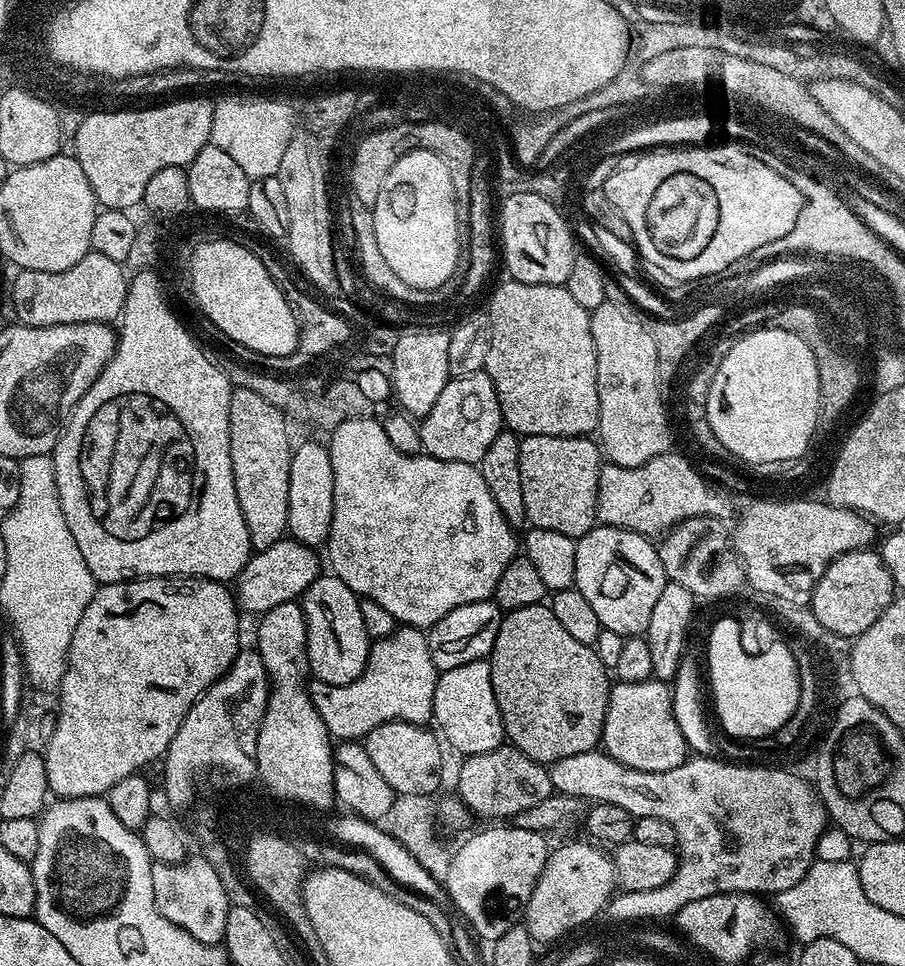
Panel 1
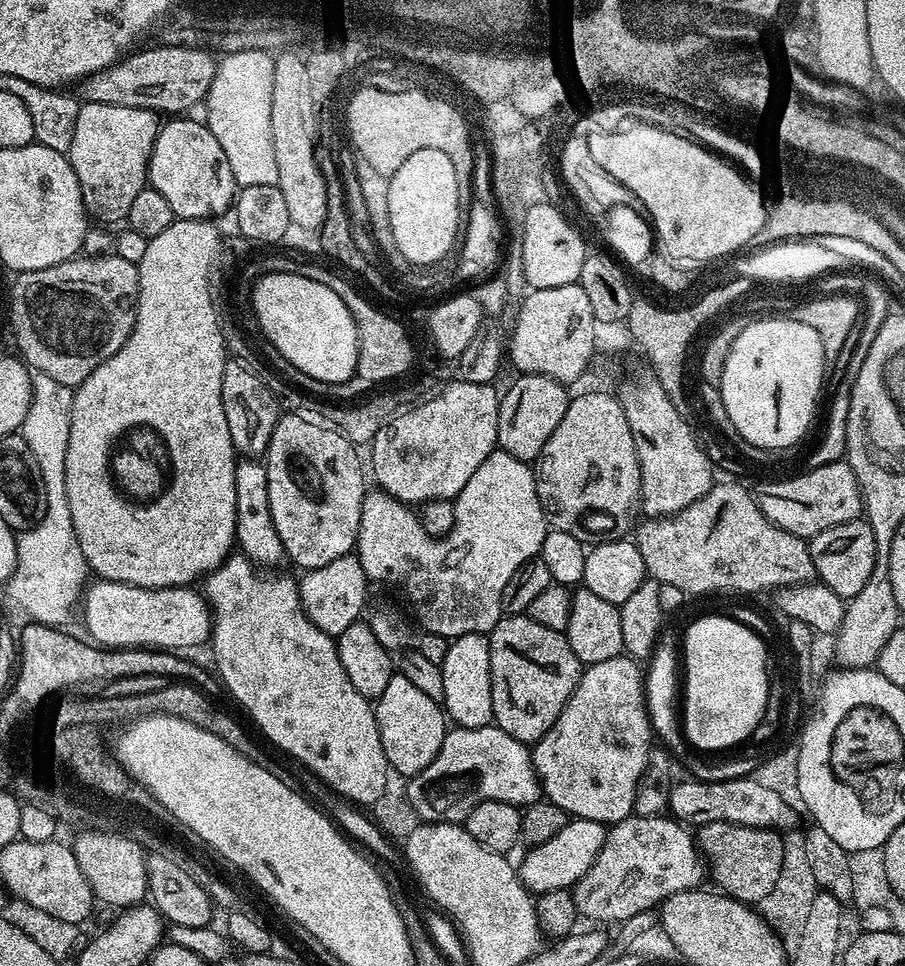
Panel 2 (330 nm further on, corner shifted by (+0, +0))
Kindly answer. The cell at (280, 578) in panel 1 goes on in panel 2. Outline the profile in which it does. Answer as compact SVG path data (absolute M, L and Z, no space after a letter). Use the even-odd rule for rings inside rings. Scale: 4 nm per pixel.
M113 580L89 583L82 596L87 635L97 645L112 650L147 648L149 650L188 650L209 639L212 614L207 600L195 587L139 588Z

